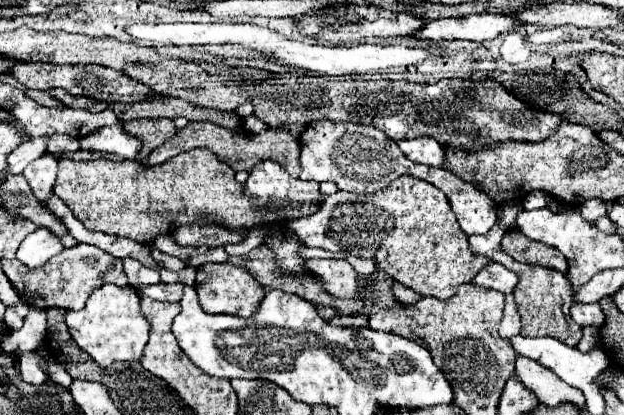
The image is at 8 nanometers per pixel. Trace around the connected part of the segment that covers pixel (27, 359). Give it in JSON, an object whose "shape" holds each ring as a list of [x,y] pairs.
{"shape":[[[29,351],[29,353],[23,353],[19,357],[19,367],[21,367],[21,377],[27,381],[27,383],[33,383],[33,385],[41,385],[41,383],[49,383],[49,377],[45,375],[43,367],[41,367],[41,361],[39,359],[47,359],[45,355],[41,355],[39,351]]]}

